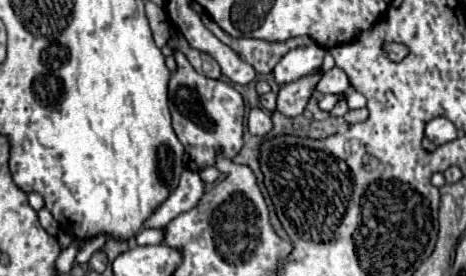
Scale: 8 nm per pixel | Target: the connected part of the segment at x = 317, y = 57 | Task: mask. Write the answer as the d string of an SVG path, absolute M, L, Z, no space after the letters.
M315 42L305 48L295 48L287 52L273 70L275 81L283 85L295 82L305 74L311 74L313 70L321 68L323 56L325 56L325 48L321 48Z

